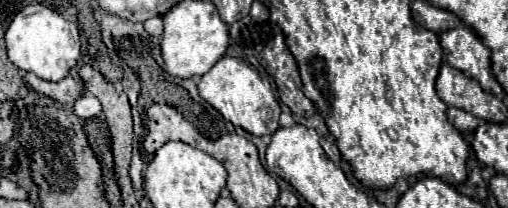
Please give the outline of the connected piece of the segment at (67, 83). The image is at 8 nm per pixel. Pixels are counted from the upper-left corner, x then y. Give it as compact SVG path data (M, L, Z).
M27 72L23 76L23 80L29 86L33 86L37 92L41 92L41 94L45 94L45 96L61 102L61 104L73 104L81 96L81 88L79 88L79 84L71 76L65 76L59 82L47 82L47 80L41 80L35 74Z

